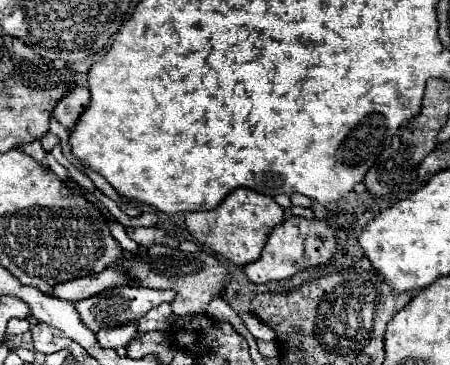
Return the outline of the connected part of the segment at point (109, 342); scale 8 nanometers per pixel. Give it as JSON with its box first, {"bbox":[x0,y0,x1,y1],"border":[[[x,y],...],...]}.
{"bbox":[97,322,139,348],"border":[[[129,322],[123,326],[109,328],[109,330],[99,330],[97,340],[99,340],[99,346],[103,346],[103,348],[119,348],[119,346],[127,346],[137,336],[139,336],[137,324]]]}

